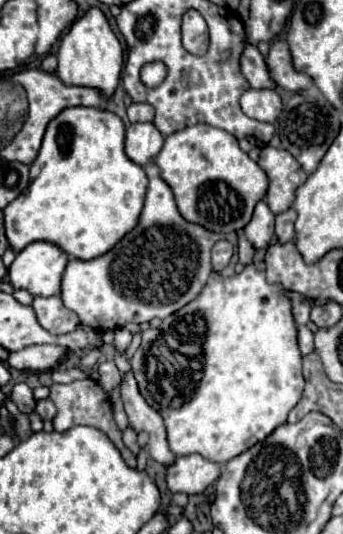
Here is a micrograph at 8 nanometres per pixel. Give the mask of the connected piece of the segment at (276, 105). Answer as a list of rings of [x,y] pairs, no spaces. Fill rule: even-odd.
[[[247,89],[241,95],[239,103],[247,117],[253,117],[265,123],[273,123],[283,109],[281,97],[275,89]]]

